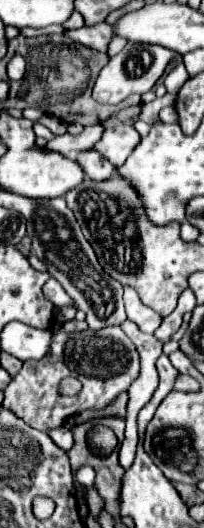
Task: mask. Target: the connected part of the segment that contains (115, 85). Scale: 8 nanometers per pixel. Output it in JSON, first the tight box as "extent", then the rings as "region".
{"extent":[94,42,178,104],"region":[[[128,42],[122,52],[110,58],[110,62],[102,68],[100,76],[96,78],[94,84],[94,100],[102,104],[118,104],[130,94],[144,94],[152,90],[152,86],[158,82],[158,78],[164,74],[166,66],[176,58],[178,54],[164,48],[164,46],[154,46],[154,44],[136,44]]]}

